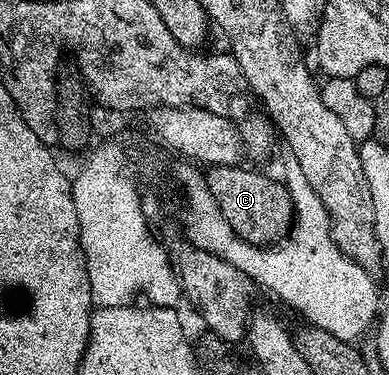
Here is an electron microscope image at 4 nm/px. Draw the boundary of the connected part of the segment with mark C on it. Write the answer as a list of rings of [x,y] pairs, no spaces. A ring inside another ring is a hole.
[[[214,165],[204,174],[207,187],[219,203],[223,219],[247,243],[271,245],[288,234],[293,228],[293,200],[288,188],[265,173],[253,169],[241,169],[231,165]]]

